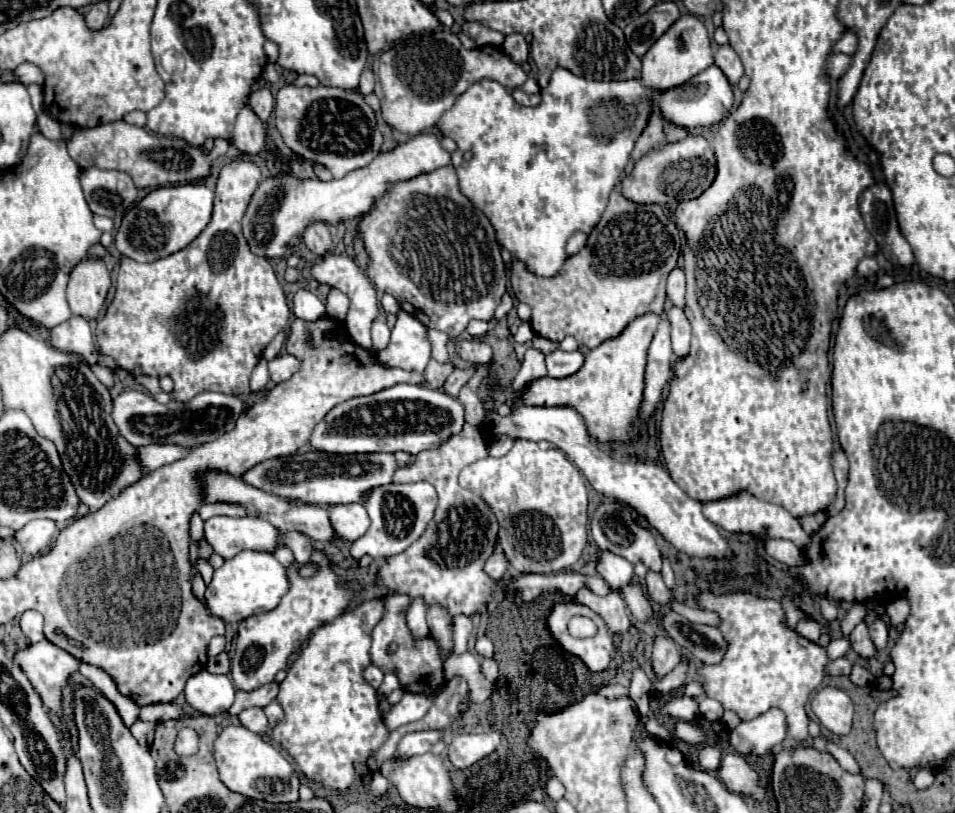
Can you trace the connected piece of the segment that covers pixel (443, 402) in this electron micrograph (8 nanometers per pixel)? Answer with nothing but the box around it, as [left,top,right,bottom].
[311,384,465,454]

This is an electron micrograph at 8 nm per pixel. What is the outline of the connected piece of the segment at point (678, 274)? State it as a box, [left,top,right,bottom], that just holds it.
[667,268,685,306]

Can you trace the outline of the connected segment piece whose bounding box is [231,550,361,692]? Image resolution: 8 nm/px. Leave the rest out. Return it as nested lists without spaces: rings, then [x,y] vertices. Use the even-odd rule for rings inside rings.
[[[313,550],[311,558],[307,564],[317,564],[317,572],[309,578],[303,578],[299,574],[299,568],[303,564],[293,562],[289,570],[289,590],[285,598],[277,604],[277,608],[249,616],[239,622],[239,634],[237,634],[237,646],[235,646],[235,656],[231,660],[231,678],[235,682],[235,688],[241,690],[255,690],[261,688],[263,684],[273,682],[275,674],[283,668],[287,668],[289,656],[295,648],[307,642],[309,634],[317,630],[321,624],[333,622],[339,618],[349,602],[361,594],[361,586],[357,582],[343,580],[339,574],[333,572],[331,568],[331,558],[323,550]]]

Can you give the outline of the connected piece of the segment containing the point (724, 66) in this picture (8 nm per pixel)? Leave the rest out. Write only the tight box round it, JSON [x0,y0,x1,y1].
[715,44,743,86]

